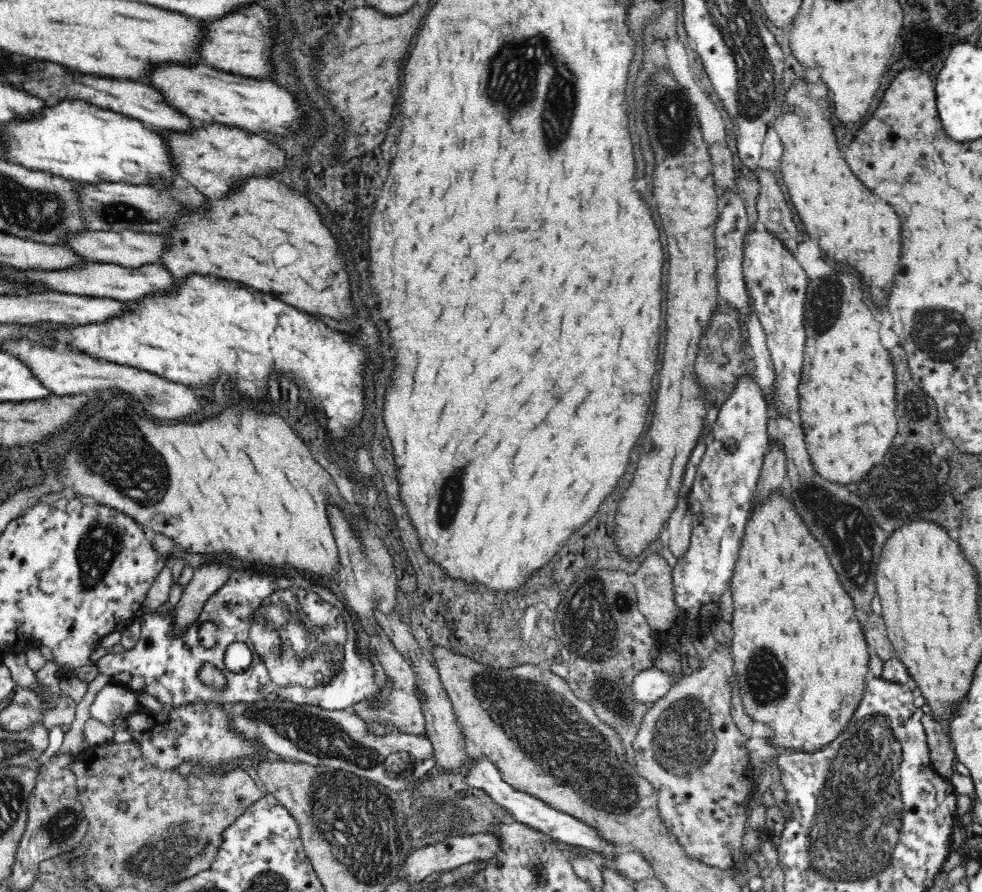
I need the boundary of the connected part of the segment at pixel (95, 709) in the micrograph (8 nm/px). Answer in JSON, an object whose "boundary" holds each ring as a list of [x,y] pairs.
{"boundary":[[[109,682],[96,694],[91,707],[91,716],[100,722],[111,724],[124,714],[138,707],[138,696],[134,690],[123,684]]]}

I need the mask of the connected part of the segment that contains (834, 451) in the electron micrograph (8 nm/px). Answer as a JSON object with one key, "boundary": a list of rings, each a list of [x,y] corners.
{"boundary":[[[833,272],[830,275],[820,276],[819,278],[808,280],[806,286],[806,298],[804,300],[805,308],[805,350],[803,374],[798,385],[798,392],[800,397],[800,416],[802,416],[801,427],[806,432],[806,444],[808,444],[809,453],[815,466],[816,472],[821,474],[826,480],[834,483],[848,484],[848,482],[856,482],[860,478],[864,478],[870,468],[874,468],[878,462],[882,462],[884,454],[888,452],[888,448],[892,446],[892,440],[896,436],[896,380],[894,380],[894,365],[892,358],[888,354],[888,350],[880,344],[880,323],[874,320],[874,314],[870,310],[870,306],[866,303],[866,293],[864,287],[858,284],[858,280],[850,274],[850,272]]]}

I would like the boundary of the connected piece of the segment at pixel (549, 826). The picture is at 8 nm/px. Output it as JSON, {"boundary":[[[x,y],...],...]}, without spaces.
{"boundary":[[[485,756],[476,758],[474,762],[472,762],[469,770],[466,770],[463,775],[470,786],[486,790],[493,798],[494,802],[497,802],[500,806],[510,810],[519,823],[524,823],[536,831],[542,831],[545,836],[552,838],[554,841],[564,843],[566,846],[582,846],[583,848],[588,848],[594,852],[599,852],[608,858],[616,855],[615,846],[608,845],[606,841],[602,841],[600,835],[598,835],[592,827],[586,825],[586,823],[578,821],[574,816],[570,816],[565,812],[560,812],[544,803],[544,801],[530,796],[528,793],[520,792],[513,786],[510,786],[501,777],[498,767],[492,764]]]}

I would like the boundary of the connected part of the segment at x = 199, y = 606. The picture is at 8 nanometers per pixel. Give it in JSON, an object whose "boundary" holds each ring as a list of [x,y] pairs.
{"boundary":[[[204,564],[194,571],[194,577],[182,592],[172,613],[173,626],[170,637],[175,639],[188,632],[198,622],[206,601],[228,580],[231,570],[224,564]]]}

